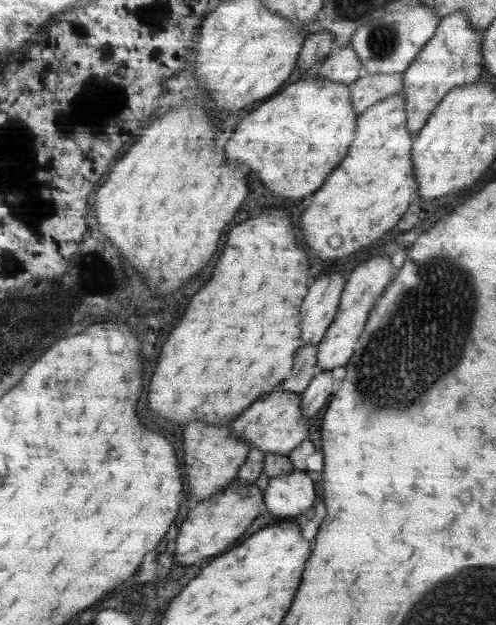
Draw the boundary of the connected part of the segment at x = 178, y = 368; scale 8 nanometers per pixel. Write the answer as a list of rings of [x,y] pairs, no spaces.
[[[280,207],[266,209],[258,217],[228,229],[212,277],[192,297],[190,307],[169,334],[170,339],[168,335],[166,345],[161,346],[147,394],[154,413],[170,419],[178,427],[184,427],[194,419],[228,425],[262,394],[281,390],[280,383],[291,375],[294,351],[300,347],[298,307],[308,289],[308,255],[292,233],[290,215]]]

